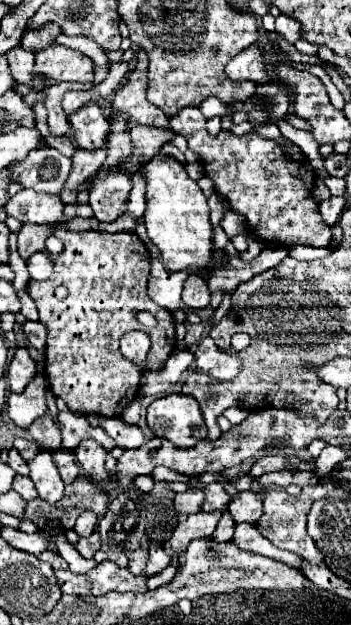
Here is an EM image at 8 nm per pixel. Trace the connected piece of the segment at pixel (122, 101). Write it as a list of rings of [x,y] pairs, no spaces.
[[[137,51],[137,69],[131,73],[129,81],[115,91],[111,105],[111,123],[115,115],[125,113],[129,117],[127,127],[135,125],[151,125],[151,127],[169,127],[169,119],[147,101],[147,55],[145,51]]]

